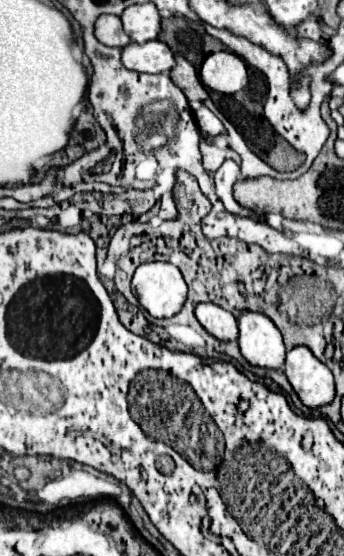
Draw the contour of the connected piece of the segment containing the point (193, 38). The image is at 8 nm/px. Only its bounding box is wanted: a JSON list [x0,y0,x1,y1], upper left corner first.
[158,16,226,70]

